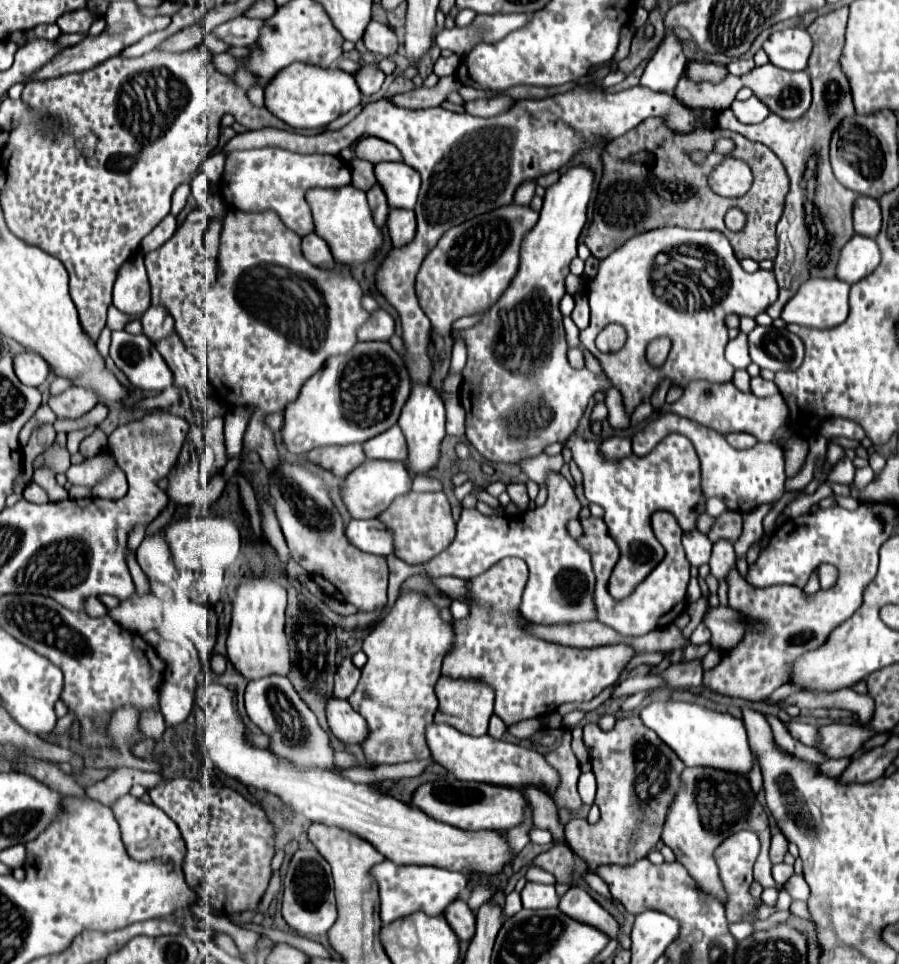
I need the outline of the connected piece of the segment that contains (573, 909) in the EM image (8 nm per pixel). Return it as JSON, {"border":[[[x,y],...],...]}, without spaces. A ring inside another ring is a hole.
{"border":[[[571,886],[565,896],[559,900],[559,910],[565,912],[567,916],[575,918],[577,922],[583,922],[583,924],[589,924],[597,930],[601,930],[603,934],[607,934],[609,938],[617,936],[617,930],[619,930],[619,924],[617,920],[605,912],[583,888],[579,886]]]}

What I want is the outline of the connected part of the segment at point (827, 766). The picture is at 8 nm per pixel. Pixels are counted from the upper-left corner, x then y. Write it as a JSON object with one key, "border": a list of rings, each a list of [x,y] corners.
{"border":[[[837,758],[837,760],[827,760],[827,762],[823,762],[823,768],[821,768],[821,772],[827,772],[827,774],[831,774],[831,776],[837,776],[837,774],[841,774],[847,766],[851,764],[851,758]]]}

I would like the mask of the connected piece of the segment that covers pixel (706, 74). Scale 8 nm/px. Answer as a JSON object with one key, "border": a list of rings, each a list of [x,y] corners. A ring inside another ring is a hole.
{"border":[[[687,64],[685,76],[689,76],[693,82],[721,82],[727,76],[727,68],[715,66],[715,64]]]}

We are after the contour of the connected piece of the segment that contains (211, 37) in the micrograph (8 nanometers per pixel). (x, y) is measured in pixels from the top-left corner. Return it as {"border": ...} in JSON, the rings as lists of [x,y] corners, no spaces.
{"border":[[[211,32],[211,34],[207,34],[203,42],[205,42],[205,44],[207,44],[211,50],[215,50],[215,54],[219,54],[219,52],[227,52],[227,50],[231,48],[227,42],[223,44],[223,42],[221,42],[221,38],[217,38],[213,32]]]}

